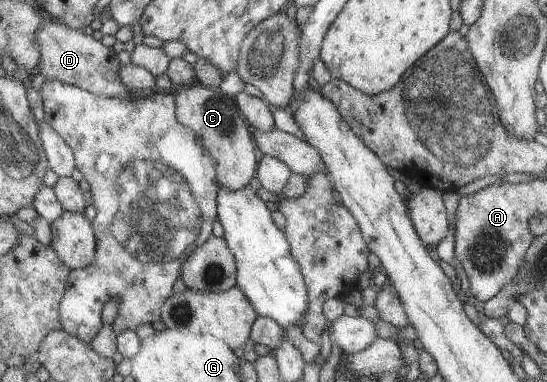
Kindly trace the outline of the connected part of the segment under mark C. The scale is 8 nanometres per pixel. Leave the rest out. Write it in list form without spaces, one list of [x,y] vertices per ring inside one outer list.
[[[196,82],[182,88],[175,98],[175,112],[180,124],[190,127],[199,140],[203,141],[204,148],[211,153],[218,173],[219,186],[231,189],[232,192],[247,187],[258,168],[258,160],[254,154],[256,144],[252,140],[250,126],[240,114],[235,96]]]

